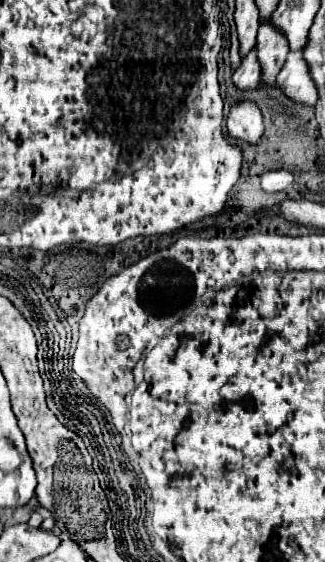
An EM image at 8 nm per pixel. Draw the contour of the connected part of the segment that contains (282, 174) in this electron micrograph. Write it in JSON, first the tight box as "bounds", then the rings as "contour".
{"bounds":[261,170,293,192],"contour":[[[269,170],[261,176],[261,188],[265,192],[281,192],[293,182],[293,176],[287,170]]]}

